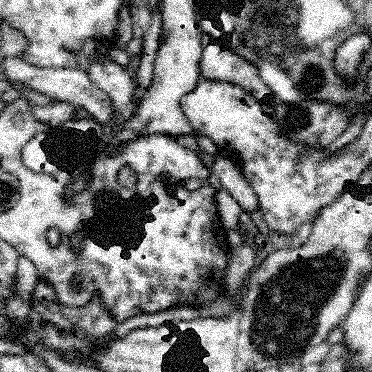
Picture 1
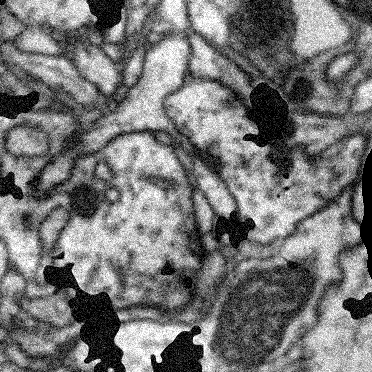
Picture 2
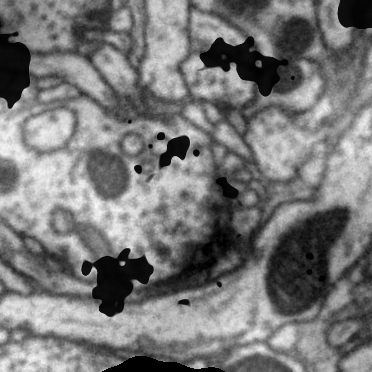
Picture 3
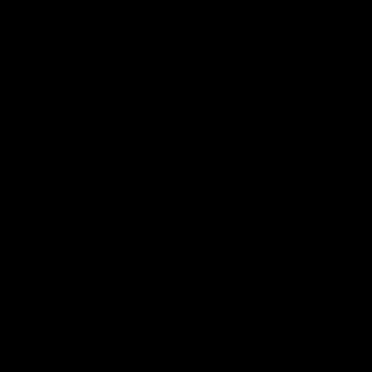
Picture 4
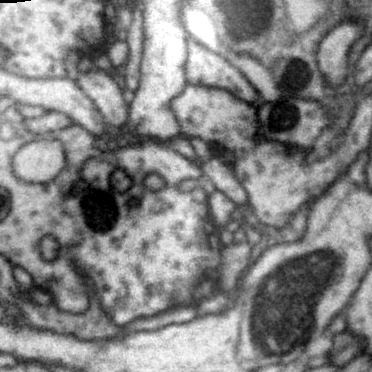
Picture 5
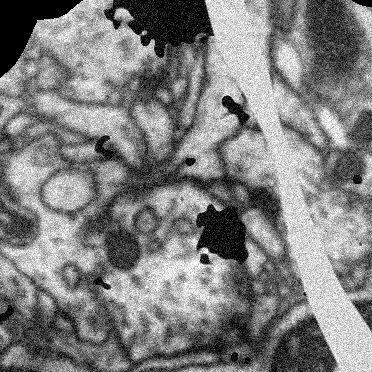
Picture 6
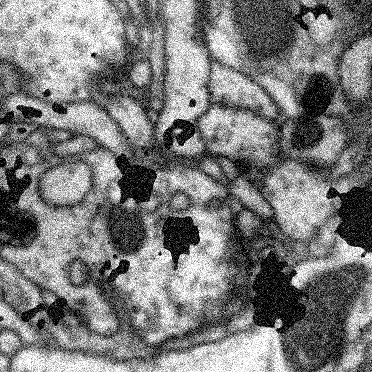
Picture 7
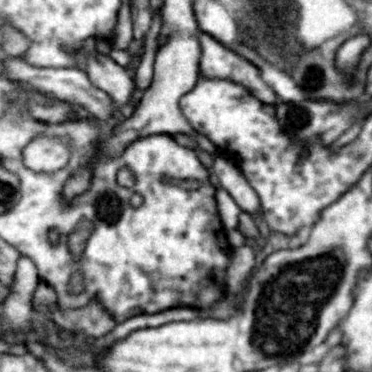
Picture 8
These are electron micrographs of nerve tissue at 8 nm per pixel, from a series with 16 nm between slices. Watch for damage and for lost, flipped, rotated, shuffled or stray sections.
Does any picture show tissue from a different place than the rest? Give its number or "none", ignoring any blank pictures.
none

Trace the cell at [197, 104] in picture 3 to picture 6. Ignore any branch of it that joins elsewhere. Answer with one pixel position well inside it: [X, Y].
[221, 189]

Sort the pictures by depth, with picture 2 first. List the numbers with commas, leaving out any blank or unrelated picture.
2, 8, 1, 6, 5, 7, 3

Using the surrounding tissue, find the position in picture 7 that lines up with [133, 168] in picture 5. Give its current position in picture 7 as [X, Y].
[159, 188]

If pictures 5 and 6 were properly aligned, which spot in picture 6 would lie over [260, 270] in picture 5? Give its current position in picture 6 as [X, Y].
[286, 323]

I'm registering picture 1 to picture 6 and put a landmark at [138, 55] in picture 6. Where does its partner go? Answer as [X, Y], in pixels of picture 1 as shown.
[87, 20]

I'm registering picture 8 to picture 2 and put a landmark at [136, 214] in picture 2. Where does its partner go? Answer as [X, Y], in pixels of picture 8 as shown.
[161, 218]

